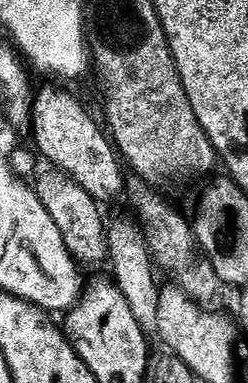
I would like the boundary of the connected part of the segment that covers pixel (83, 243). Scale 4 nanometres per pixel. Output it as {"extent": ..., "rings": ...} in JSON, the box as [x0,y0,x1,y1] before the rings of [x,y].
{"extent":[33,169,108,267],"rings":[[[56,169],[48,170],[38,177],[33,188],[53,221],[57,223],[57,231],[61,231],[61,239],[65,239],[69,255],[83,267],[95,265],[98,261],[106,262],[108,226],[105,223],[103,225],[100,204],[67,173]]]}

